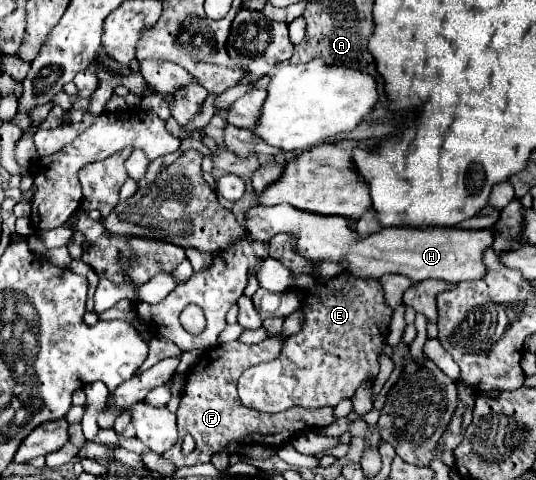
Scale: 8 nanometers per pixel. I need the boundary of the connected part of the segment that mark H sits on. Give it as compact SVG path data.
M255 206L247 212L247 232L263 242L269 242L273 234L289 232L297 234L297 252L305 254L315 262L339 262L347 258L351 272L357 276L379 278L385 274L403 274L413 282L427 278L445 282L479 280L487 274L483 264L483 252L493 244L495 234L491 228L485 230L461 230L461 228L385 228L363 240L357 240L357 232L349 230L345 218L321 218L321 214L301 214L291 206Z

